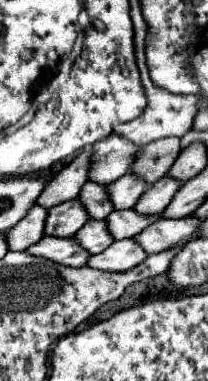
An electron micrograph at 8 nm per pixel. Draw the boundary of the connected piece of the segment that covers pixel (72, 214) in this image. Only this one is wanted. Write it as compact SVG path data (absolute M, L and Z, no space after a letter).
M68 200L48 210L44 234L56 238L72 238L84 224L88 222L88 214L78 200Z

